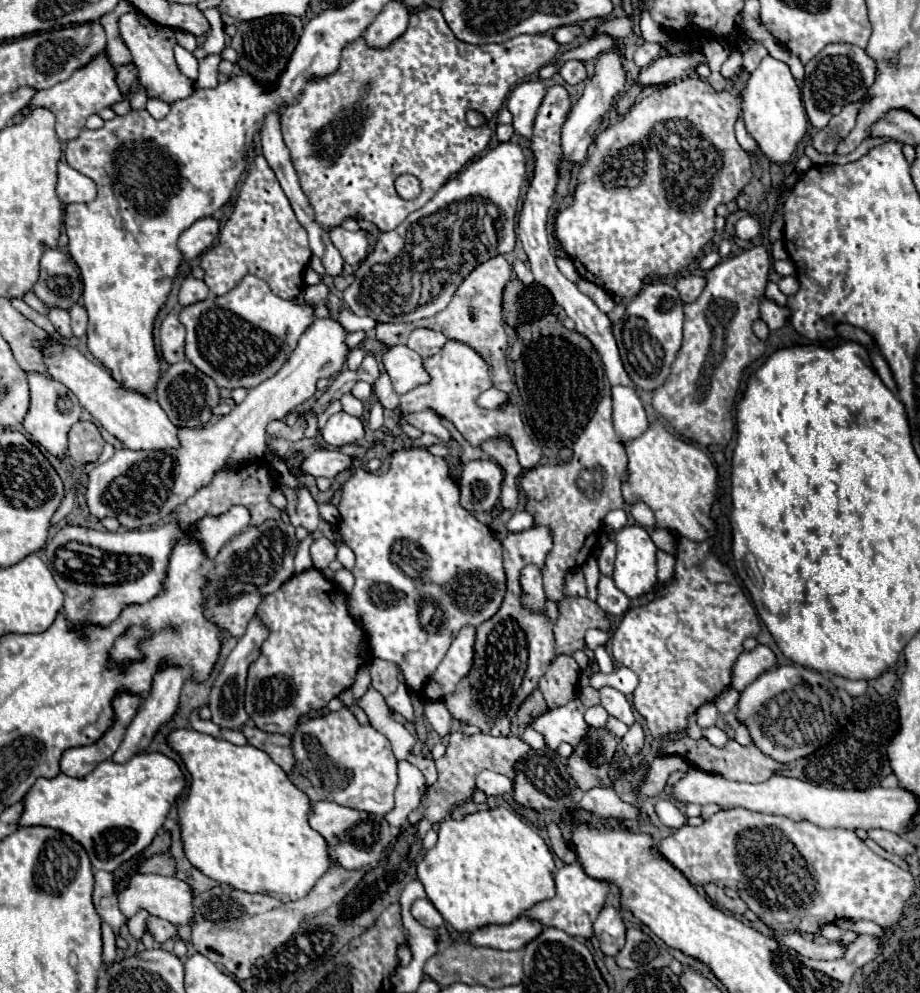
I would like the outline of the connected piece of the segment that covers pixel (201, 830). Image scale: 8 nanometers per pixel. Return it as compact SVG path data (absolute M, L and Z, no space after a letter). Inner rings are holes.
M176 729L168 743L180 753L192 783L186 799L178 805L186 857L194 867L218 883L246 893L266 893L280 901L296 901L308 895L314 883L334 865L328 859L326 839L308 823L312 801L276 765L268 753L246 745L238 747L194 729Z

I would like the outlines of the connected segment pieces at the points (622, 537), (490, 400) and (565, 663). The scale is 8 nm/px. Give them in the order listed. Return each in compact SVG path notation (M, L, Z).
M640 525L624 527L616 533L616 563L614 563L614 583L620 591L624 591L630 599L642 597L656 585L656 545L650 539L650 533Z
M490 387L488 391L484 391L484 393L480 395L480 405L482 405L482 407L488 407L488 409L498 407L502 401L506 401L506 393L498 391L496 387Z
M556 657L540 679L540 691L548 703L548 707L562 707L570 703L578 695L578 681L580 681L580 667L578 663L568 657Z

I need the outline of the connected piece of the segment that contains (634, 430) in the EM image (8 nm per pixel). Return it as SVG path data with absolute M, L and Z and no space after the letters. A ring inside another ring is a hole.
M612 387L614 401L614 429L622 443L640 437L648 429L644 405L632 387Z

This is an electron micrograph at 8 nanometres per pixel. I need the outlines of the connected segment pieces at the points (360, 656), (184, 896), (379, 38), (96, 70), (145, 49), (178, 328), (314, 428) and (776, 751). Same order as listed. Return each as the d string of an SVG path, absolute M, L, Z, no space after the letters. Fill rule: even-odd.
M316 567L294 573L286 583L280 585L276 593L266 595L266 599L268 601L260 603L256 613L260 615L260 621L268 627L268 639L260 647L260 657L248 667L246 711L254 725L262 731L282 733L290 737L296 731L296 723L300 723L304 715L324 709L334 697L354 685L358 669L368 663L372 653L364 629L360 627L360 623L356 623L356 619L352 619L352 615L348 615L348 595L340 591L338 603L336 583L324 577L322 571L318 571Z
M136 873L128 887L120 893L118 901L120 901L120 911L126 915L126 919L130 919L132 915L136 915L138 909L146 909L150 915L154 917L162 917L174 925L188 925L194 919L194 911L192 911L192 899L194 899L194 891L192 887L188 887L188 883L180 881L178 877L162 877L162 875L142 875Z
M402 1L388 3L388 7L384 7L380 15L376 15L376 19L366 27L364 39L372 47L386 47L406 31L408 17L410 9Z
M108 51L96 55L96 59L92 59L92 63L86 63L84 67L76 69L66 81L56 83L56 87L38 91L34 95L34 99L30 101L30 109L32 107L46 107L56 115L56 133L62 141L70 141L74 139L82 129L86 119L92 113L100 113L104 107L108 105L116 105L124 99L118 83L116 83L116 69L112 67L110 59L108 59Z
M128 13L124 17L120 17L120 35L126 43L126 47L130 49L132 57L134 57L134 65L138 69L138 79L140 83L146 87L150 97L160 97L166 103L174 103L176 99L184 99L194 91L194 83L180 73L176 61L174 61L174 31L172 29L154 29L154 27L144 27L138 23L136 13Z
M174 313L166 315L160 325L160 357L168 365L184 361L184 325Z
M308 410L303 414L303 416L305 417L307 422L307 428L304 433L305 437L310 438L320 434L318 428L318 420L313 411Z
M780 665L762 673L742 691L736 717L748 725L750 737L764 753L772 755L780 763L792 763L798 757L806 757L820 749L824 743L828 743L828 739L832 739L832 735L838 735L840 727L848 723L848 715L852 715L852 697L844 689L836 689L828 677L806 667Z

